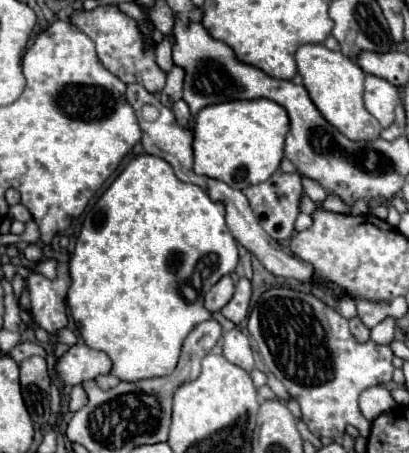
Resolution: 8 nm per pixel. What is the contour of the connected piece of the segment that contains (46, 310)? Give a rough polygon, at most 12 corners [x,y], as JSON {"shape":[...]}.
{"shape":[[66,262],[56,280],[30,274],[34,320],[50,334],[68,326]]}

